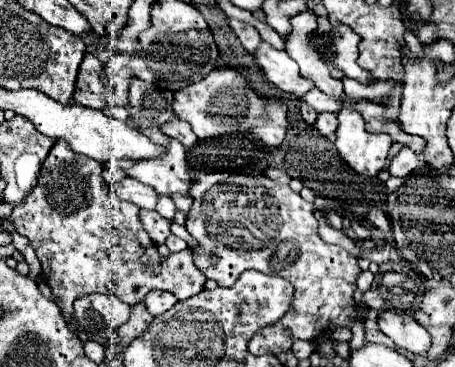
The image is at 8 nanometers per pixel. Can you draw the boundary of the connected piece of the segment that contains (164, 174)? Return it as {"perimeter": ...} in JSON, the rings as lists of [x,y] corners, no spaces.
{"perimeter":[[[156,125],[142,127],[140,133],[144,133],[152,143],[162,145],[164,155],[136,161],[132,167],[124,169],[126,177],[150,185],[160,195],[172,195],[172,193],[186,195],[190,189],[190,169],[186,165],[184,147],[176,139],[164,137]]]}

